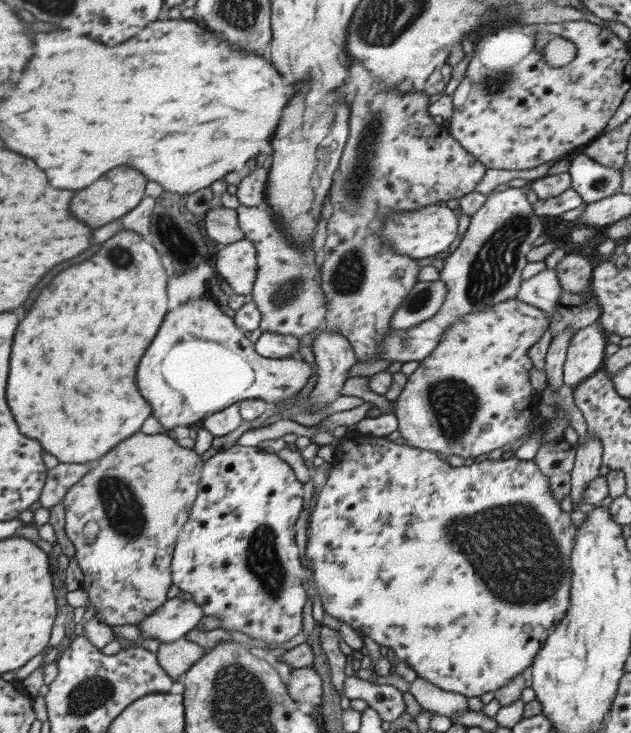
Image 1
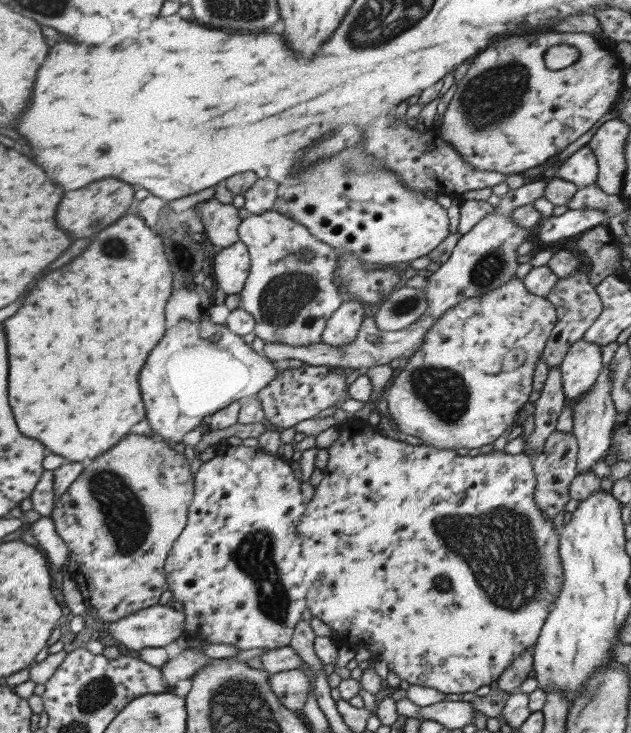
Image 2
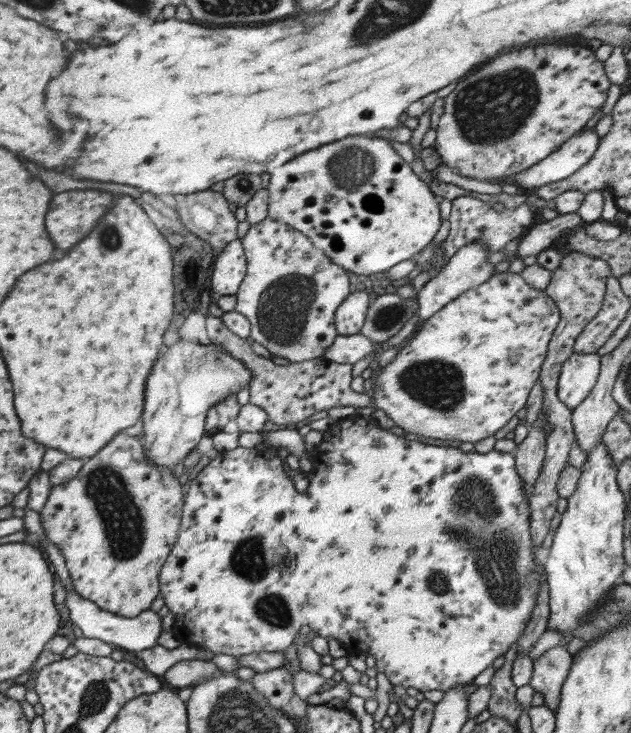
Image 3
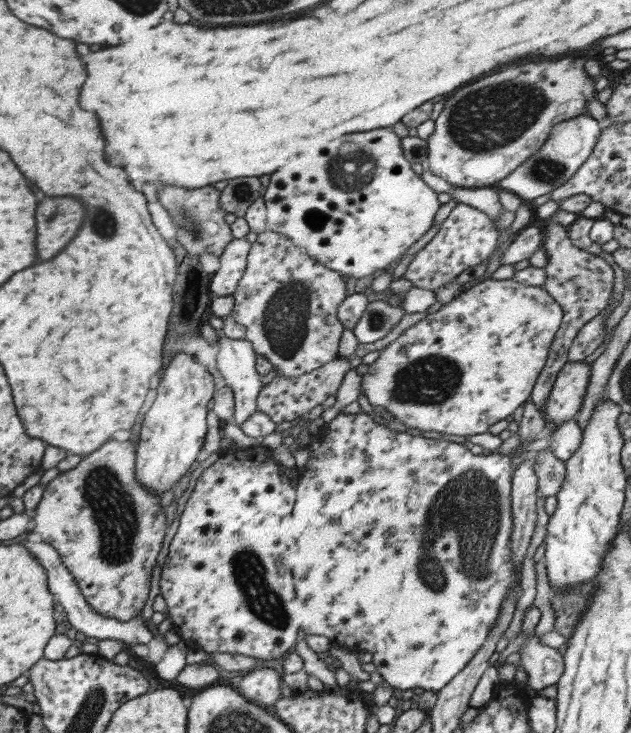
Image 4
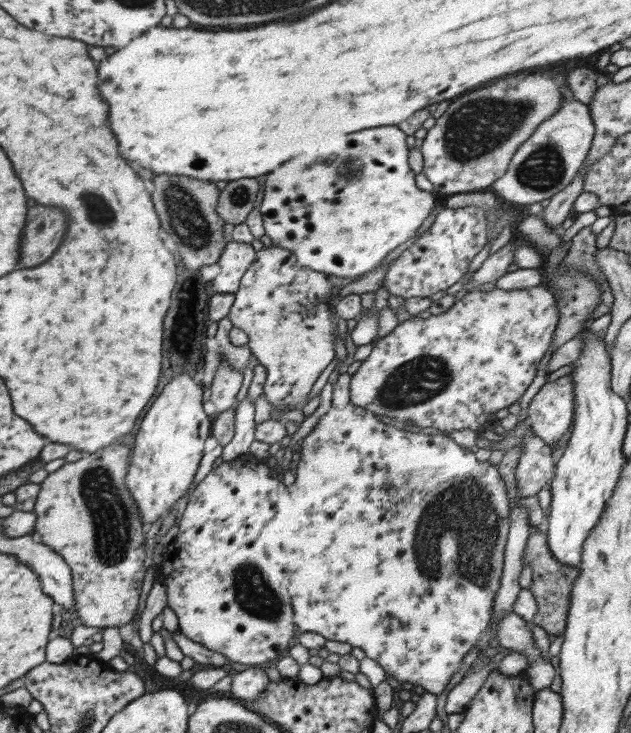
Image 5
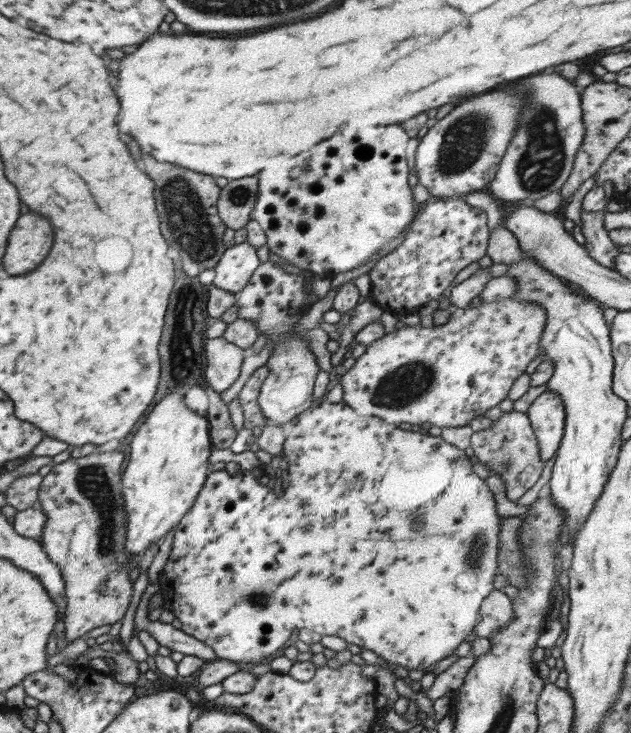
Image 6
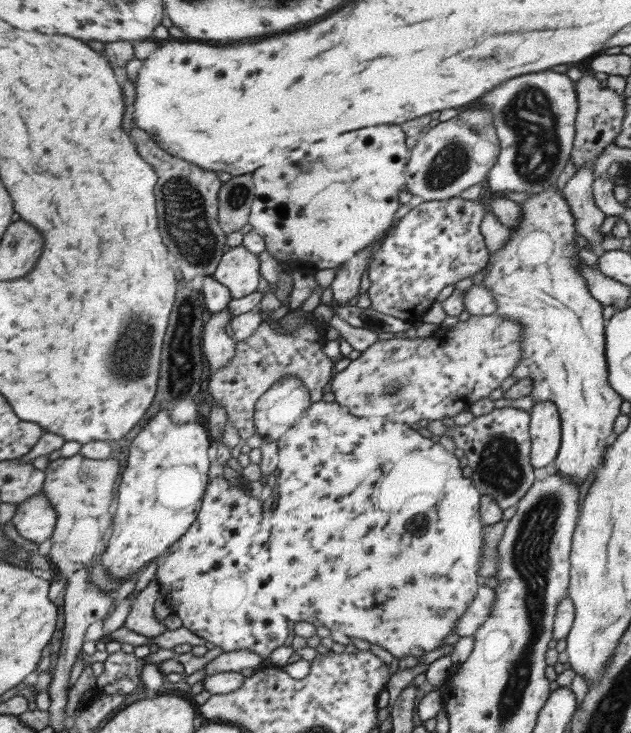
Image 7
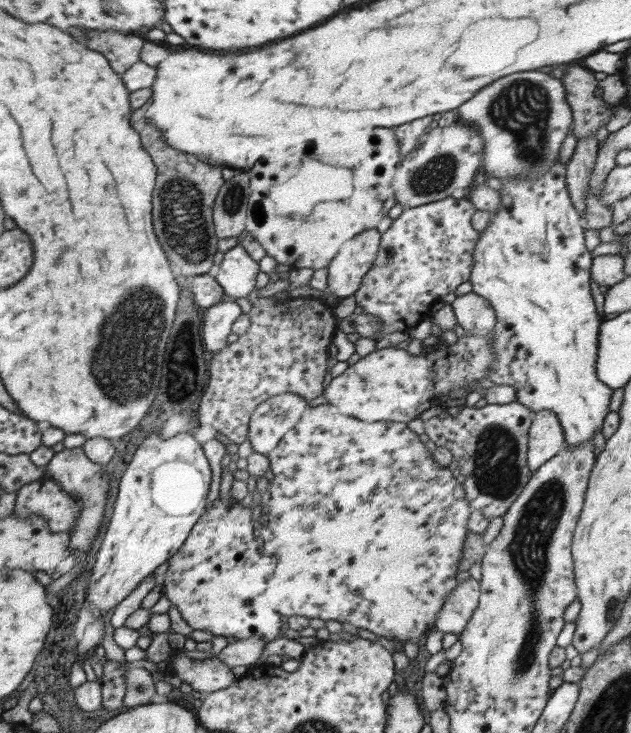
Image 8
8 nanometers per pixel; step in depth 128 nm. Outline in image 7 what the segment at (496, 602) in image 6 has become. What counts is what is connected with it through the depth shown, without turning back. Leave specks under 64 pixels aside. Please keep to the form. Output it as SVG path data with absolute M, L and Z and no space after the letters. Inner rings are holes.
M482 585L478 587L474 600L463 612L454 627L454 632L461 637L473 636L477 628L486 620L490 614L496 598L494 589Z

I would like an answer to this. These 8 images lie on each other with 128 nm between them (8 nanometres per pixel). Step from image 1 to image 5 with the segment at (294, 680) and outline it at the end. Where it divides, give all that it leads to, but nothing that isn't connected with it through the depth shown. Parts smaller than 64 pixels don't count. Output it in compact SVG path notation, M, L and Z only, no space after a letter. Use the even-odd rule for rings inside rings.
M250 666L249 669L232 676L229 695L236 700L249 703L256 700L263 693L269 682L264 668L257 669L257 666Z

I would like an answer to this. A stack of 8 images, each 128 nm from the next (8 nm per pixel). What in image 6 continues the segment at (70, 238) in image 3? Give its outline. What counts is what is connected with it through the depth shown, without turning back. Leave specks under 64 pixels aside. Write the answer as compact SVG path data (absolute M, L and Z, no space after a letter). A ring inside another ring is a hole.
M38 214L20 216L14 232L10 232L6 256L2 258L2 274L18 276L34 270L50 252L52 240L54 232L46 218Z

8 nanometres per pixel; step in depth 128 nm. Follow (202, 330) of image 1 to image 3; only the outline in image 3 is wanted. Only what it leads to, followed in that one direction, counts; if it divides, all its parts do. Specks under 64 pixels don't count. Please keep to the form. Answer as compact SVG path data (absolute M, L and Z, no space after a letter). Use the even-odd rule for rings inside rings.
M181 338L154 364L146 380L141 414L145 455L154 464L167 468L182 462L206 434L204 420L208 410L228 395L249 388L252 378L252 370L221 346L213 342L194 344L191 340Z

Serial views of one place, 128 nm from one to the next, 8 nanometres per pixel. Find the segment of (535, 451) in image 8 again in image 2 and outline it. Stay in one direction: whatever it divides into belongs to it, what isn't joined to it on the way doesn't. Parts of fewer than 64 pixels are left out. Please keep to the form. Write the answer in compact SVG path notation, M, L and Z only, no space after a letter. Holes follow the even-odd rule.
M581 338L568 349L560 364L562 387L567 398L582 396L593 388L603 369L601 347Z

